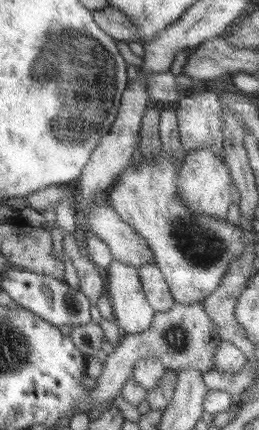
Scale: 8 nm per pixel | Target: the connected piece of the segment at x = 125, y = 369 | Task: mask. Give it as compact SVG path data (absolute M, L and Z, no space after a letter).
M201 303L193 305L175 304L165 313L156 313L152 326L136 335L121 335L114 352L107 356L102 364L103 371L96 379L97 386L89 389L89 410L94 410L107 400L113 400L121 393L126 380L133 377L137 361L143 358L159 358L166 370L180 372L188 366L195 366L202 374L213 369L213 357L221 343L216 325L205 313Z

